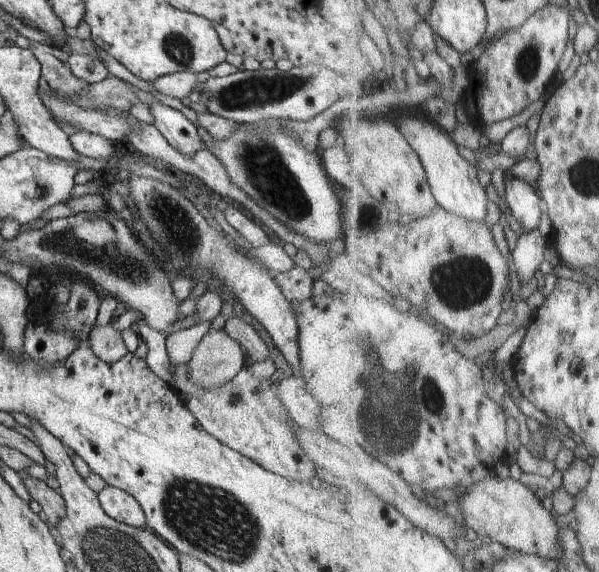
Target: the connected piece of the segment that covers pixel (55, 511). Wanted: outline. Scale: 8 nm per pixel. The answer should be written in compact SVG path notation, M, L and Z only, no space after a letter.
M34 477L26 478L23 482L34 500L33 505L44 511L48 523L55 529L56 524L66 516L65 502L61 494L52 490L45 481Z

